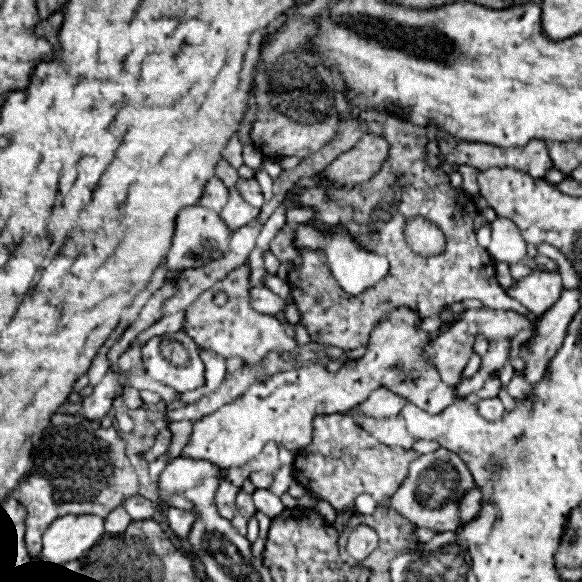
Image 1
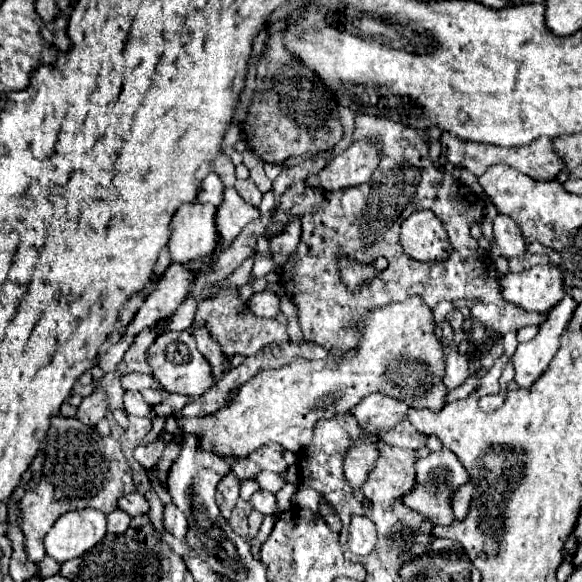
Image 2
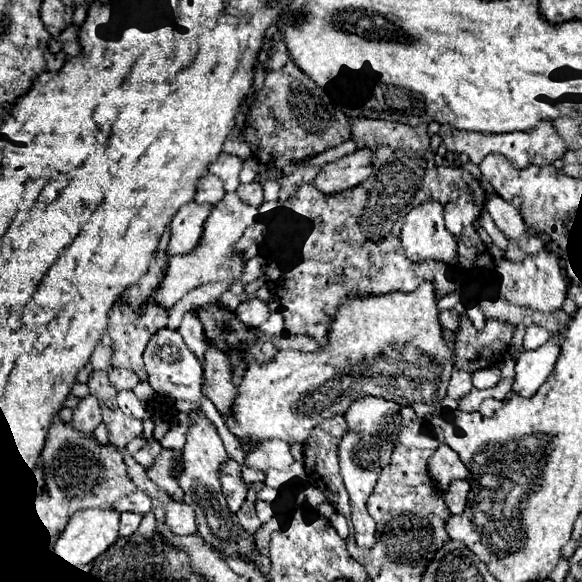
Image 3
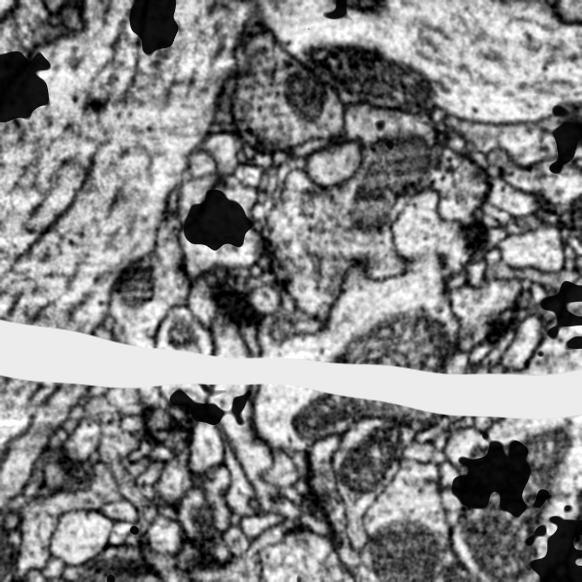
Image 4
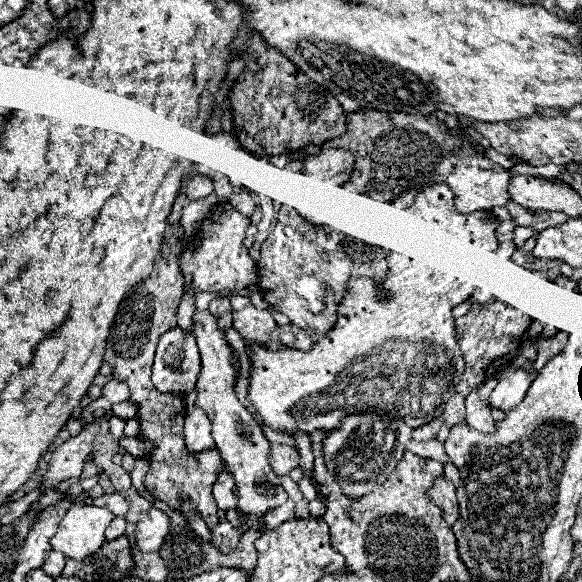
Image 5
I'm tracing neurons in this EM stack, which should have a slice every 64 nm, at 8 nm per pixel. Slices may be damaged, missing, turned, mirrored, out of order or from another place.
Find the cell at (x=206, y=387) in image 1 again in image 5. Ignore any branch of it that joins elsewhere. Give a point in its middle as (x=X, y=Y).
(x=186, y=313)

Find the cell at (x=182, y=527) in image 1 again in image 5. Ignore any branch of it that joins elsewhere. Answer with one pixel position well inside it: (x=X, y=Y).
(x=153, y=526)

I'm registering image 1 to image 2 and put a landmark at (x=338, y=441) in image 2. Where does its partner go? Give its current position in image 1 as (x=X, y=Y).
(x=338, y=441)

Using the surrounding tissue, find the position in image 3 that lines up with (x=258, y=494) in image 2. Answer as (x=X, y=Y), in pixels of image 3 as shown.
(x=265, y=490)

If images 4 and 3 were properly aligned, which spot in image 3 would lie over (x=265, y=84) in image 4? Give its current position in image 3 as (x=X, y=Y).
(x=274, y=101)

